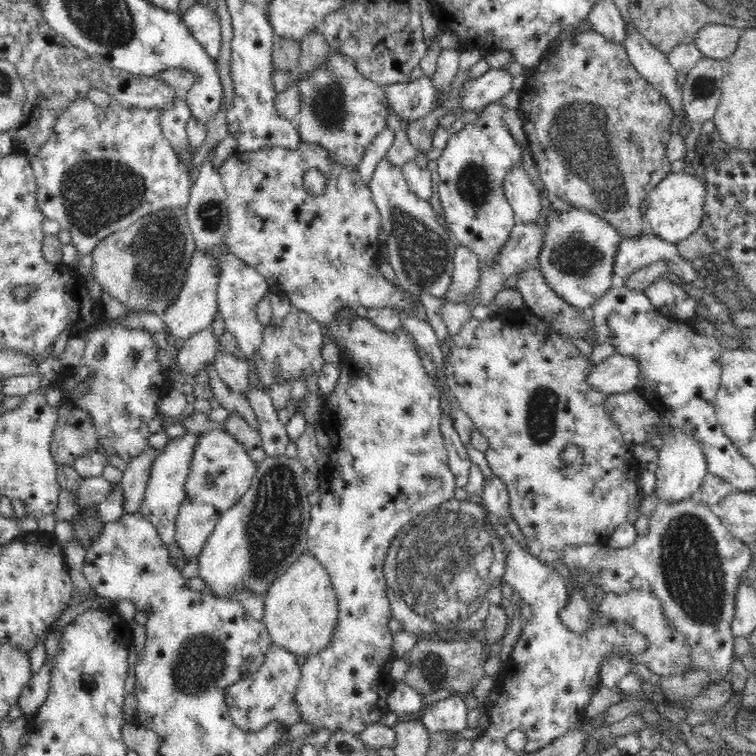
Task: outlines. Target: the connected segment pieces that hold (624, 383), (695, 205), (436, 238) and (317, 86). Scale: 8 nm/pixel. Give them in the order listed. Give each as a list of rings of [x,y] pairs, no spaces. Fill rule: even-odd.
[[[614,354],[590,367],[587,383],[604,394],[634,391],[638,382],[639,364],[635,358]]]
[[[684,172],[668,174],[644,200],[644,215],[653,234],[666,242],[677,244],[698,231],[704,218],[705,196],[706,187],[701,179]]]
[[[386,157],[378,162],[368,185],[372,199],[381,214],[381,228],[386,233],[385,247],[389,251],[389,262],[396,272],[396,282],[411,294],[431,294],[444,299],[446,291],[452,284],[452,278],[454,278],[453,258],[456,244],[450,239],[446,228],[438,223],[438,216],[434,213],[430,201],[418,198],[409,189],[402,167],[390,163]]]
[[[333,49],[330,51],[331,56],[324,67],[296,84],[300,89],[302,108],[295,122],[302,141],[322,146],[334,163],[346,169],[357,169],[364,150],[380,132],[388,128],[387,118],[392,108],[381,85],[362,77],[350,59]]]

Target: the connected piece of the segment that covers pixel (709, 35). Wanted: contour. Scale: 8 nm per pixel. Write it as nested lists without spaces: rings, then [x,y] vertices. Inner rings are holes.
[[[712,24],[704,26],[696,36],[695,44],[698,45],[703,57],[723,61],[734,54],[742,30],[737,27]]]

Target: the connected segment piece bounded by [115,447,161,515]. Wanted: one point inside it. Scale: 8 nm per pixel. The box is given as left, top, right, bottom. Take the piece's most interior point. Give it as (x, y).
(134, 484)

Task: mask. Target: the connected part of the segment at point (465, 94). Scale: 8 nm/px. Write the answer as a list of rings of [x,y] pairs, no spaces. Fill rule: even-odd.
[[[502,68],[490,69],[474,80],[466,80],[459,88],[461,111],[479,111],[487,104],[504,98],[514,88],[513,79]]]

